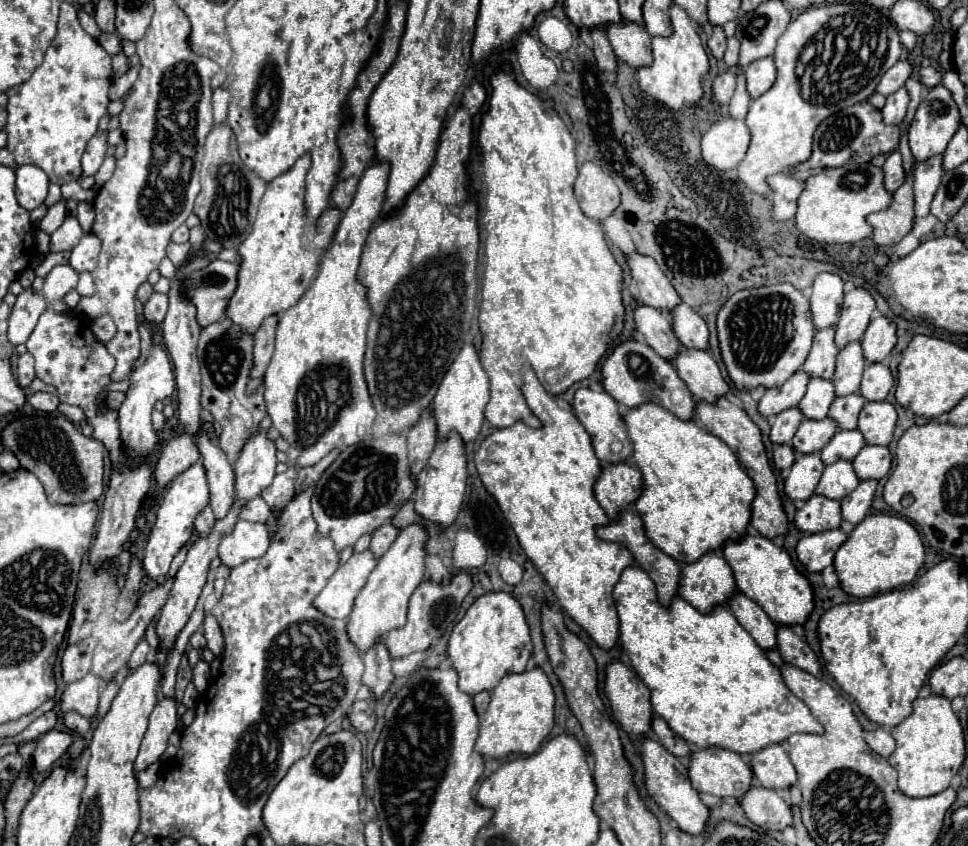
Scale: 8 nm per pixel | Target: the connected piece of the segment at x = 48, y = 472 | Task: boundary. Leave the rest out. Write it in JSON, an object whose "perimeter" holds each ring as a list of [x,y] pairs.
{"perimeter":[[[18,416],[4,432],[2,442],[12,450],[20,466],[34,472],[44,484],[52,504],[84,504],[98,500],[104,492],[104,446],[98,440],[82,436],[70,420],[58,416]]]}

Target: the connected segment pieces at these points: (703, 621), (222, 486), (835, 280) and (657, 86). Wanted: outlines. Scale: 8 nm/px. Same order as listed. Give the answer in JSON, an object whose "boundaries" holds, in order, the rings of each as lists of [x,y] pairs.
{"boundaries":[[[[634,566],[622,572],[612,594],[620,616],[620,644],[624,652],[628,652],[636,674],[650,688],[654,712],[686,742],[698,748],[720,746],[738,754],[754,754],[764,750],[764,746],[780,744],[798,732],[824,734],[822,724],[812,716],[808,706],[788,690],[780,670],[766,658],[766,652],[738,624],[726,606],[716,606],[704,616],[682,598],[674,598],[670,608],[662,608],[652,580],[644,570]]],[[[196,436],[198,450],[202,452],[202,464],[206,468],[208,486],[210,486],[210,506],[216,520],[224,518],[234,506],[236,488],[234,488],[234,468],[230,466],[226,454],[216,446],[216,442],[206,436]]],[[[820,272],[814,278],[814,292],[810,296],[810,310],[814,316],[814,326],[818,330],[838,324],[840,306],[844,298],[844,280],[832,272]]],[[[674,4],[670,8],[670,18],[672,18],[674,34],[668,38],[662,36],[652,38],[654,62],[650,68],[638,70],[638,84],[656,102],[662,102],[672,110],[682,110],[686,106],[696,106],[702,100],[704,96],[702,76],[708,74],[710,60],[698,36],[698,26],[688,18],[688,14]]]]}

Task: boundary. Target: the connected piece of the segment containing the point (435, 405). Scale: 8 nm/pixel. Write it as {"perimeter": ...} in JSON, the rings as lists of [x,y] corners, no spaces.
{"perimeter":[[[466,342],[460,350],[460,354],[456,356],[454,364],[450,366],[450,370],[446,372],[444,380],[440,382],[440,388],[432,400],[432,410],[434,410],[434,418],[436,418],[436,426],[438,426],[438,434],[440,438],[444,438],[450,430],[456,430],[464,442],[472,442],[485,419],[485,408],[490,400],[490,383],[488,374],[484,372],[482,364],[480,364],[480,354],[474,348],[472,342]]]}

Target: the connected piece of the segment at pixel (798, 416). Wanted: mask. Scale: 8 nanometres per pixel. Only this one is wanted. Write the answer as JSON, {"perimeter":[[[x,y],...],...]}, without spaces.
{"perimeter":[[[788,408],[788,410],[780,412],[774,418],[774,424],[770,430],[770,440],[774,444],[790,444],[802,420],[804,420],[804,414],[800,412],[800,408]]]}

